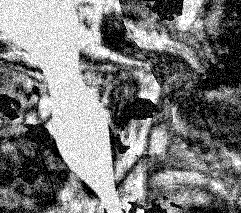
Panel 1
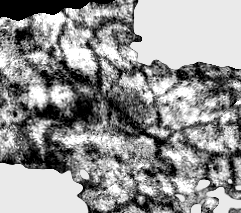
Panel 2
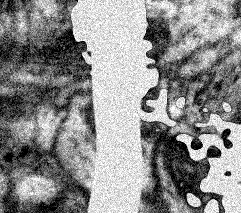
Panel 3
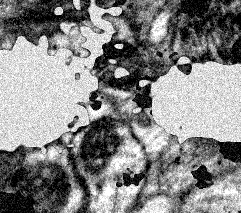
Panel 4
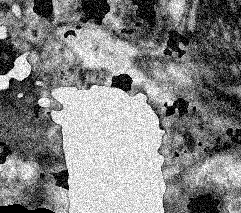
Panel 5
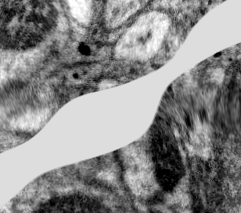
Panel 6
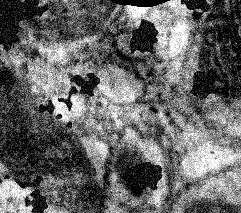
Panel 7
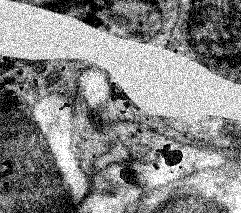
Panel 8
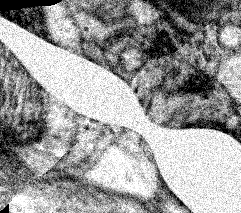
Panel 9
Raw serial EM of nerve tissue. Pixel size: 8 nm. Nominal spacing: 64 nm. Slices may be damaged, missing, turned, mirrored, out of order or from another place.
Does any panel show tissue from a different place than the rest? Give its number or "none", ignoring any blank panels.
2

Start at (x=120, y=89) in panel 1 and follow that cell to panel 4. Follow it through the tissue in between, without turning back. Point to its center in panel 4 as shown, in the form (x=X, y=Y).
(x=109, y=162)

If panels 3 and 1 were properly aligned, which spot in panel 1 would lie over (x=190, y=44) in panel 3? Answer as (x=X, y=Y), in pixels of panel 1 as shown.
(x=90, y=37)

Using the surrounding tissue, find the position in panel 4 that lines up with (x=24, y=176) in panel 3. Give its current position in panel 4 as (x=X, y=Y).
(x=172, y=196)

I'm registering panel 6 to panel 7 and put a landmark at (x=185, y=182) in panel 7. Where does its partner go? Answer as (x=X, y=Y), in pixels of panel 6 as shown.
(x=107, y=177)

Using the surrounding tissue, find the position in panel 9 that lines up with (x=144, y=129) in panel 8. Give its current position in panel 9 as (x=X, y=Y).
(x=145, y=93)

